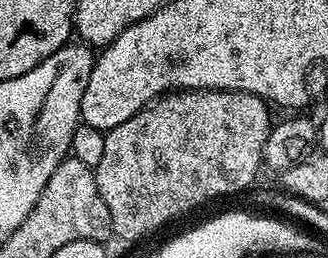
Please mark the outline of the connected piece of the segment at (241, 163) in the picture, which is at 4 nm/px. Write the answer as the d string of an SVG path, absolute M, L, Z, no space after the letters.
M188 89L177 95L158 98L153 105L147 105L139 113L132 115L128 123L120 123L120 127L109 130L104 139L104 155L100 158L100 163L92 169L92 183L100 191L100 199L104 199L104 204L108 206L113 236L123 237L126 241L138 241L141 237L156 232L157 229L165 230L174 214L179 210L187 209L187 206L195 205L195 202L202 201L202 198L210 197L210 194L219 193L222 198L225 198L230 193L238 193L241 189L248 188L253 183L258 169L263 168L262 152L272 124L270 109L271 106L255 93L240 93L232 89Z

